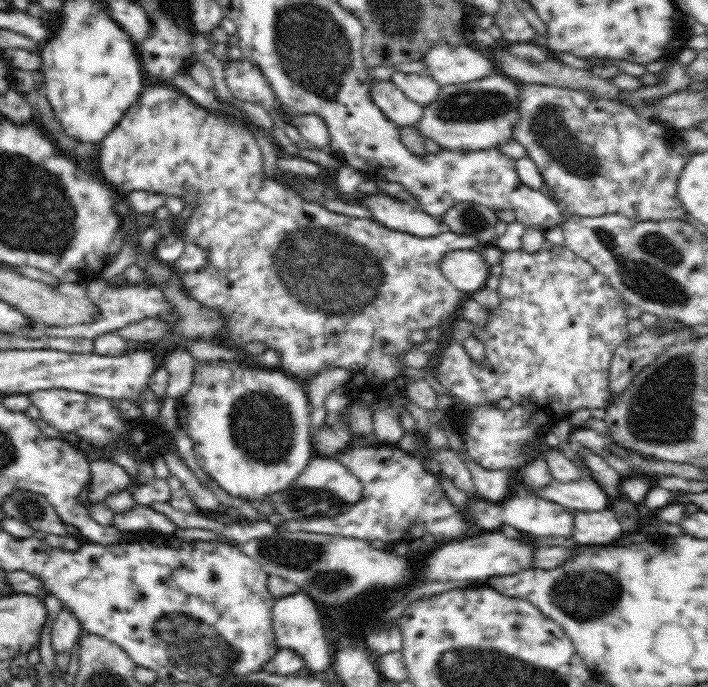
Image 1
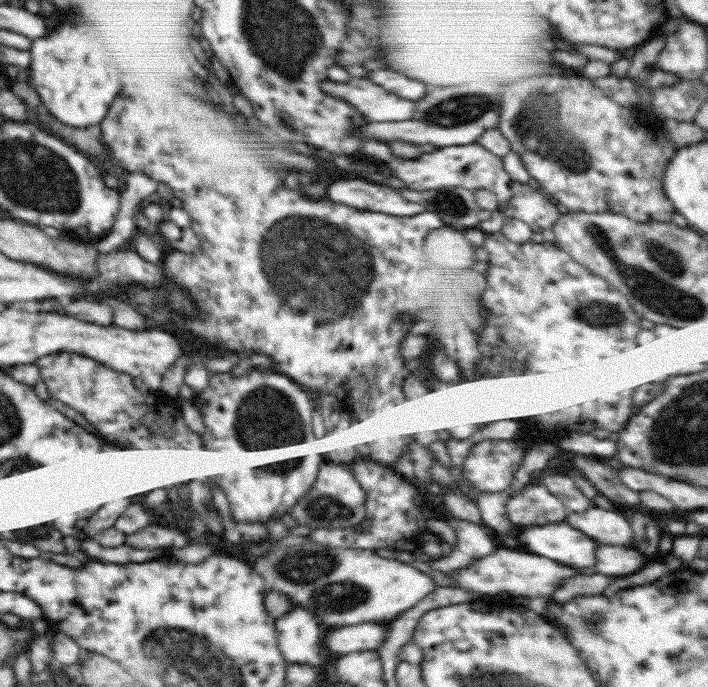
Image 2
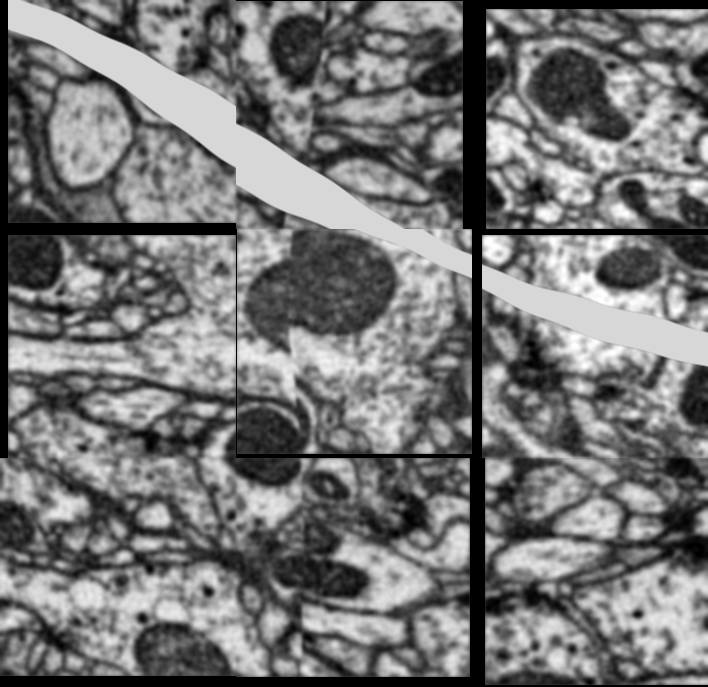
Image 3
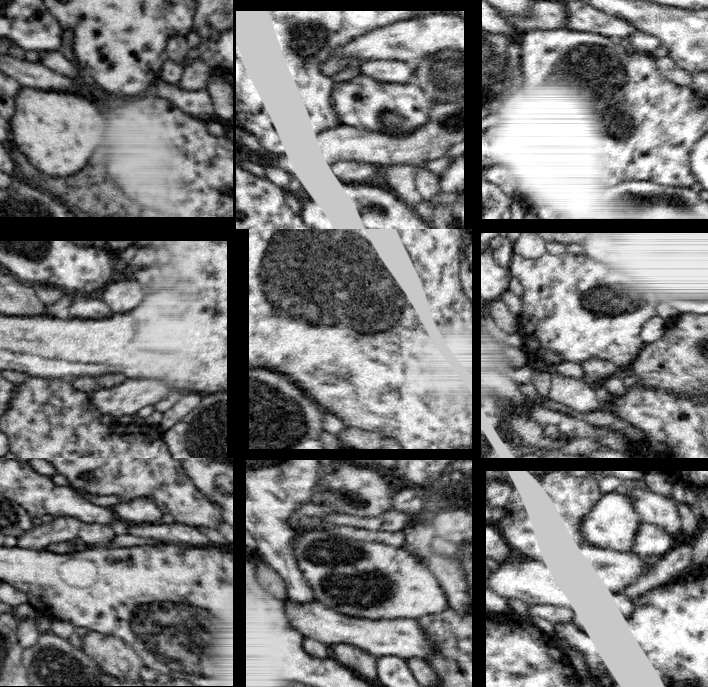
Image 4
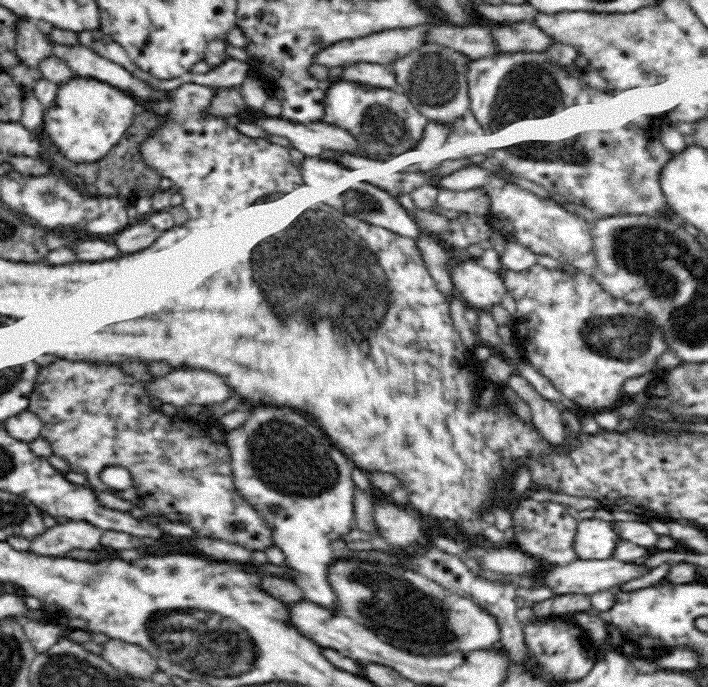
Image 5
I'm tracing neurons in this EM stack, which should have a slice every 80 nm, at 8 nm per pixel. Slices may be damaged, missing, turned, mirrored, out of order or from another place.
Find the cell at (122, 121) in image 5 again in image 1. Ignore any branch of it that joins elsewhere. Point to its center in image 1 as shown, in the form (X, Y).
(93, 75)

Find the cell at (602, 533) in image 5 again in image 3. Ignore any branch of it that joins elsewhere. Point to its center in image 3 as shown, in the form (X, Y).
(598, 517)

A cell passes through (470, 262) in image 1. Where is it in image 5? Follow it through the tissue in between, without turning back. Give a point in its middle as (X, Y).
(478, 287)

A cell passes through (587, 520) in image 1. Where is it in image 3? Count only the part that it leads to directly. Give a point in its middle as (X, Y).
(644, 529)

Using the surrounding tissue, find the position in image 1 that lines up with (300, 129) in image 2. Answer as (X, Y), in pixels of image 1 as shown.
(328, 140)

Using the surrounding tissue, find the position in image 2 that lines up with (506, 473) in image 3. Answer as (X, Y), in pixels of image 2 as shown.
(497, 490)

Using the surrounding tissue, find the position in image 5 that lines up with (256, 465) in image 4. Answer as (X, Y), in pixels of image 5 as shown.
(296, 492)

